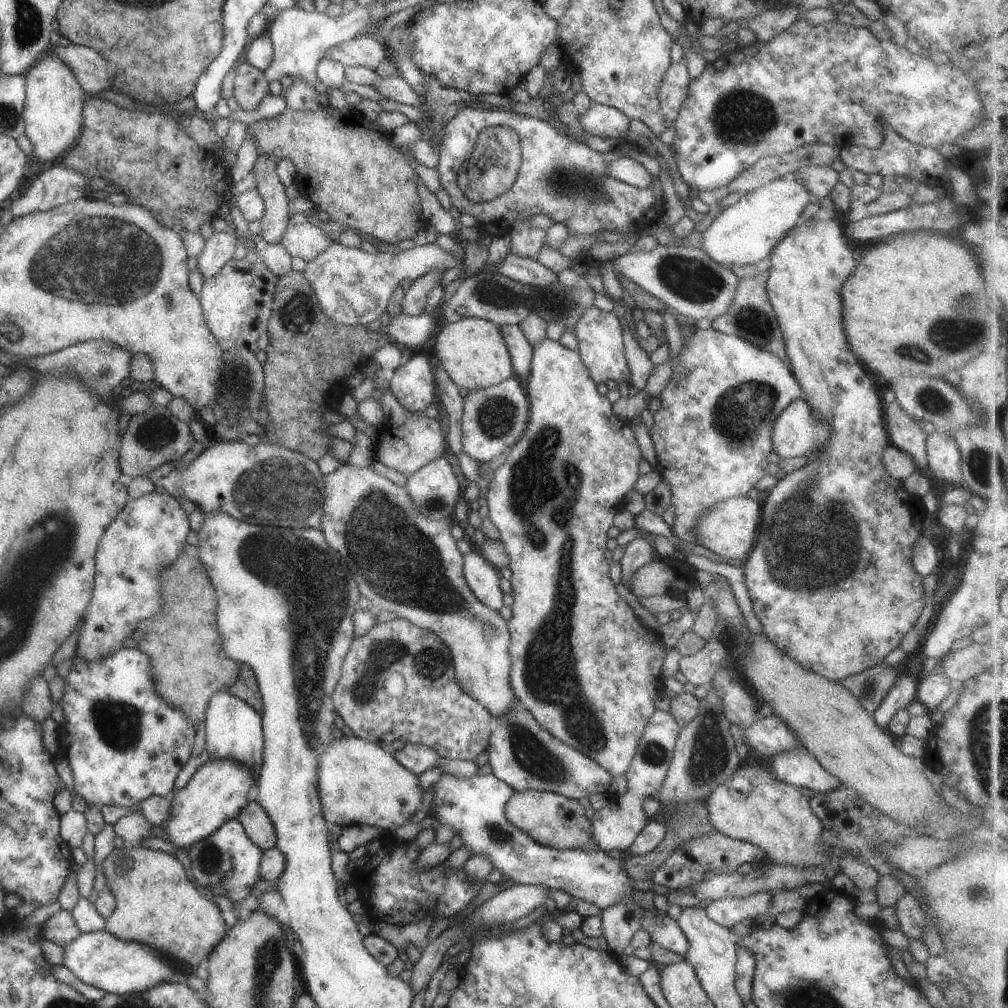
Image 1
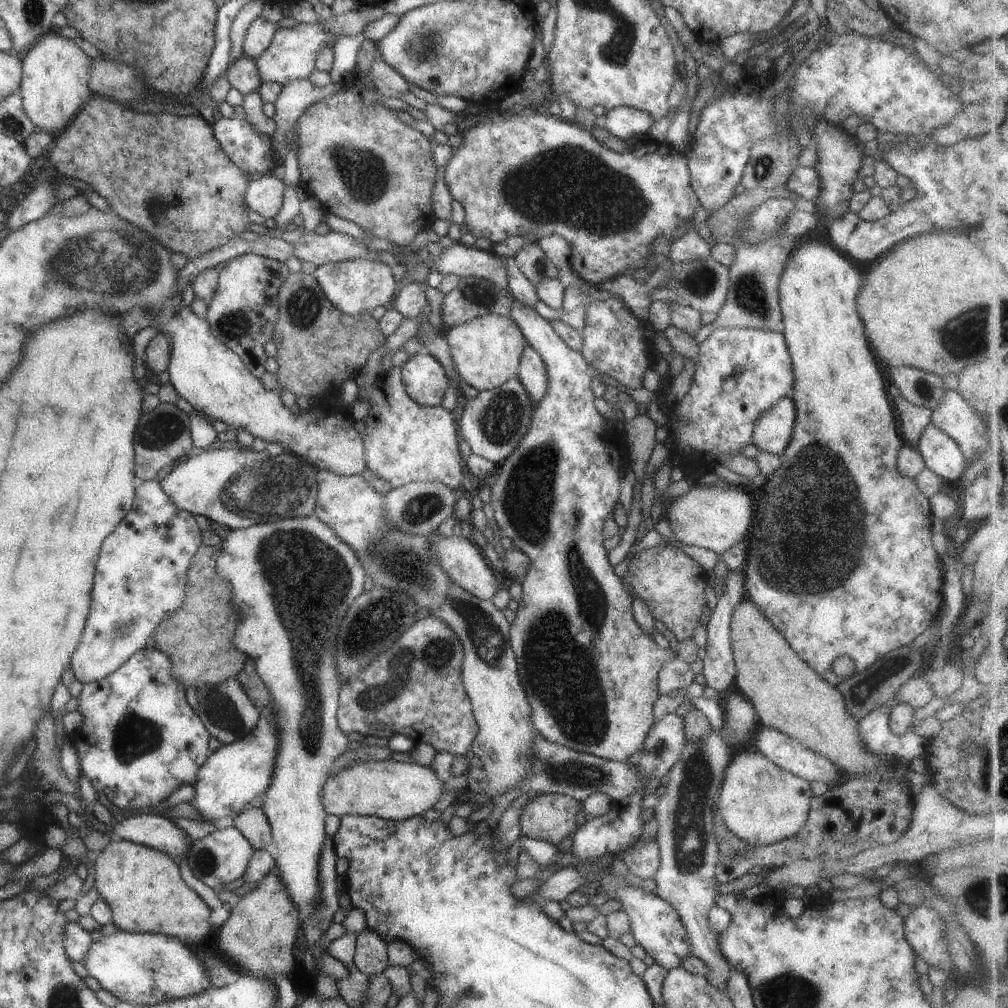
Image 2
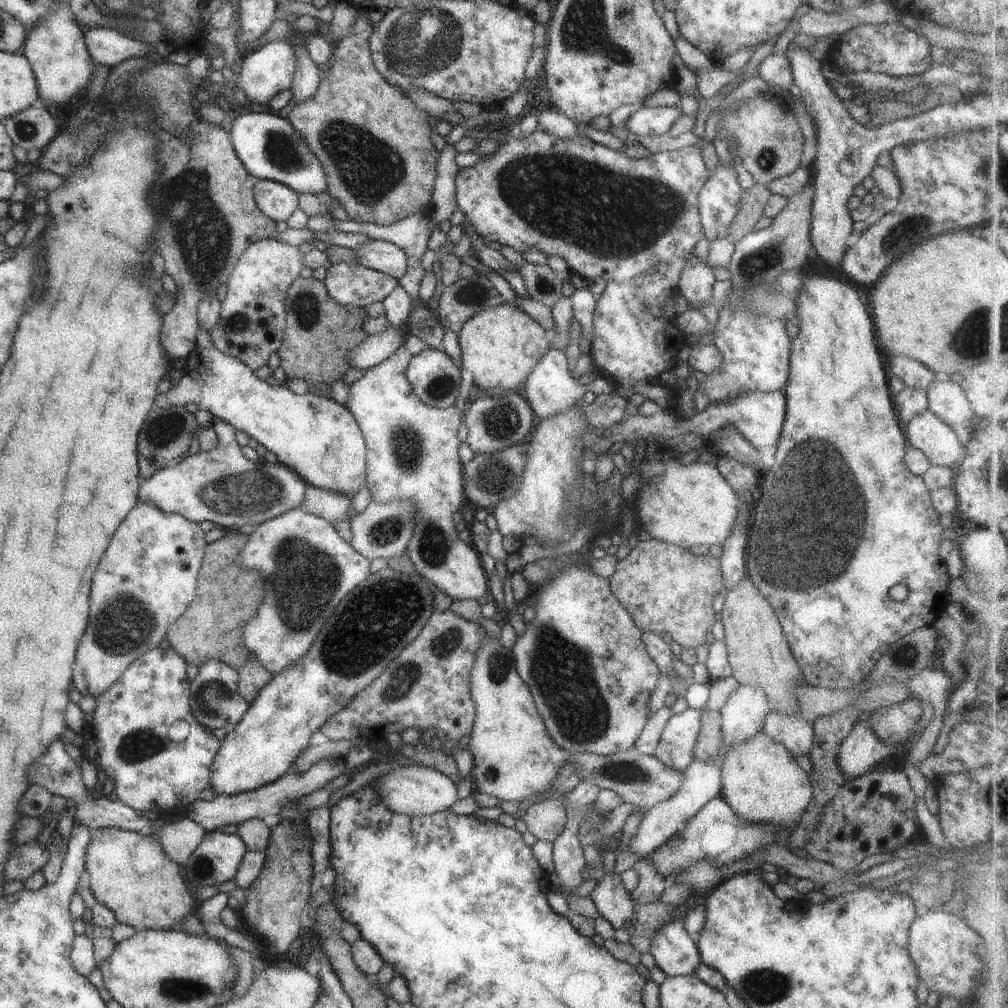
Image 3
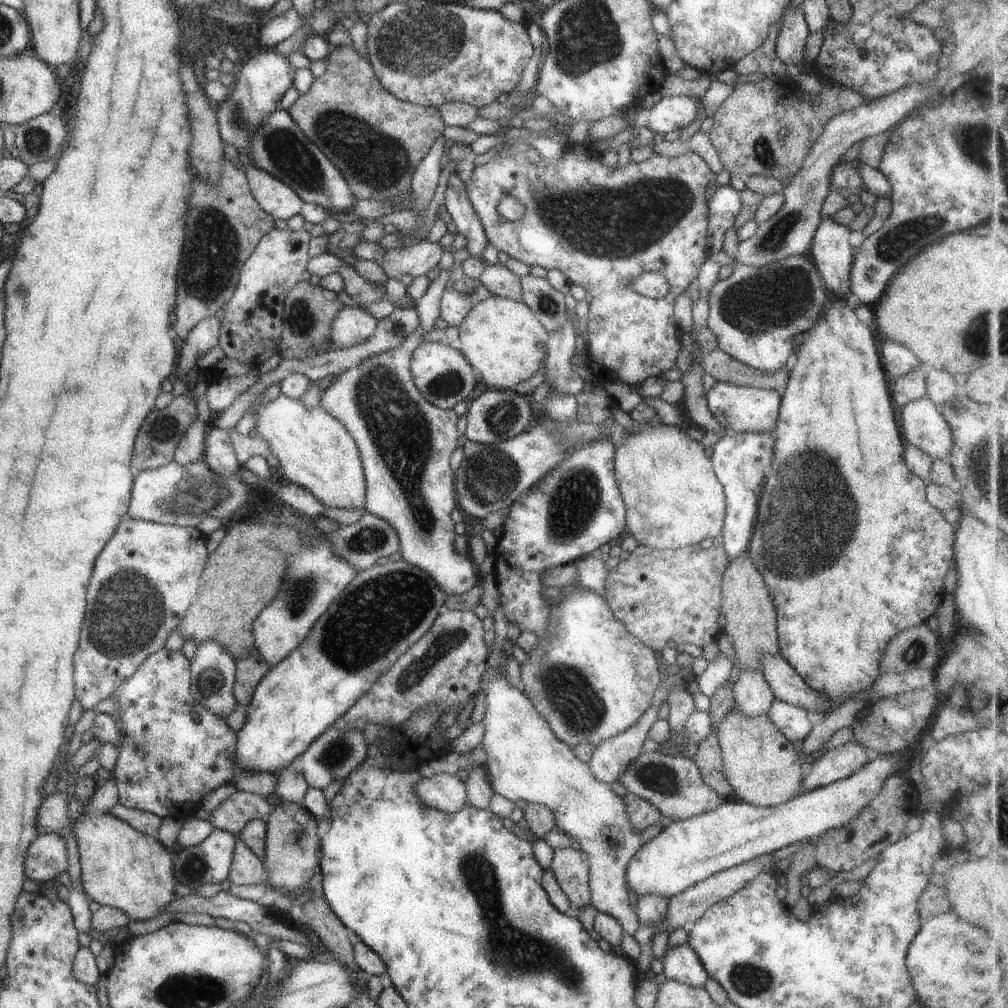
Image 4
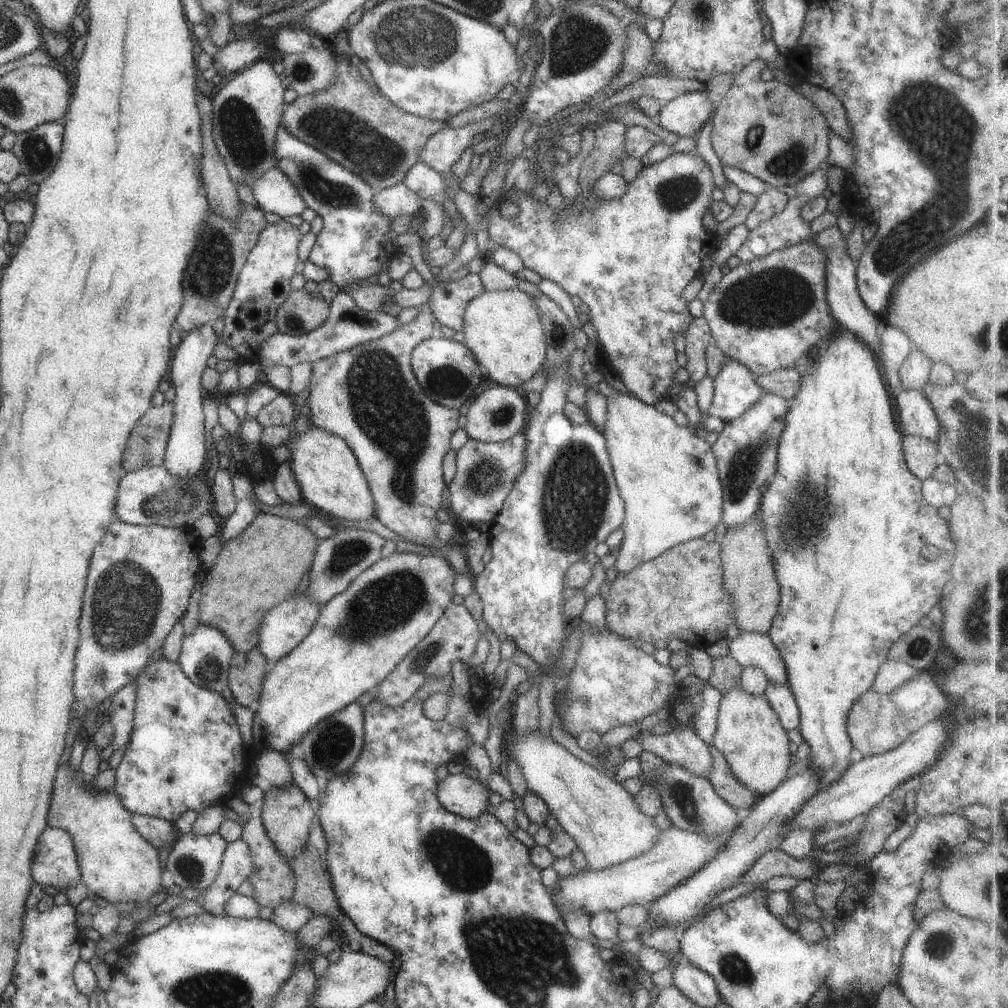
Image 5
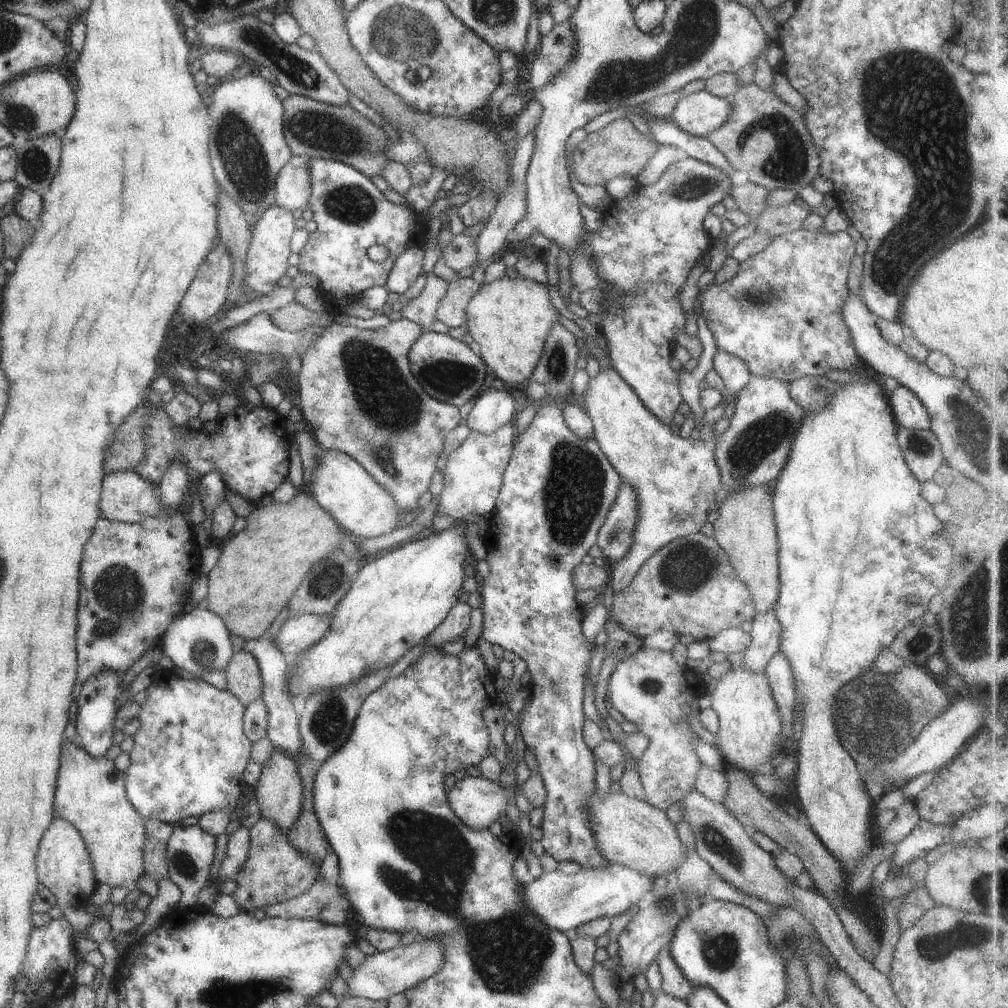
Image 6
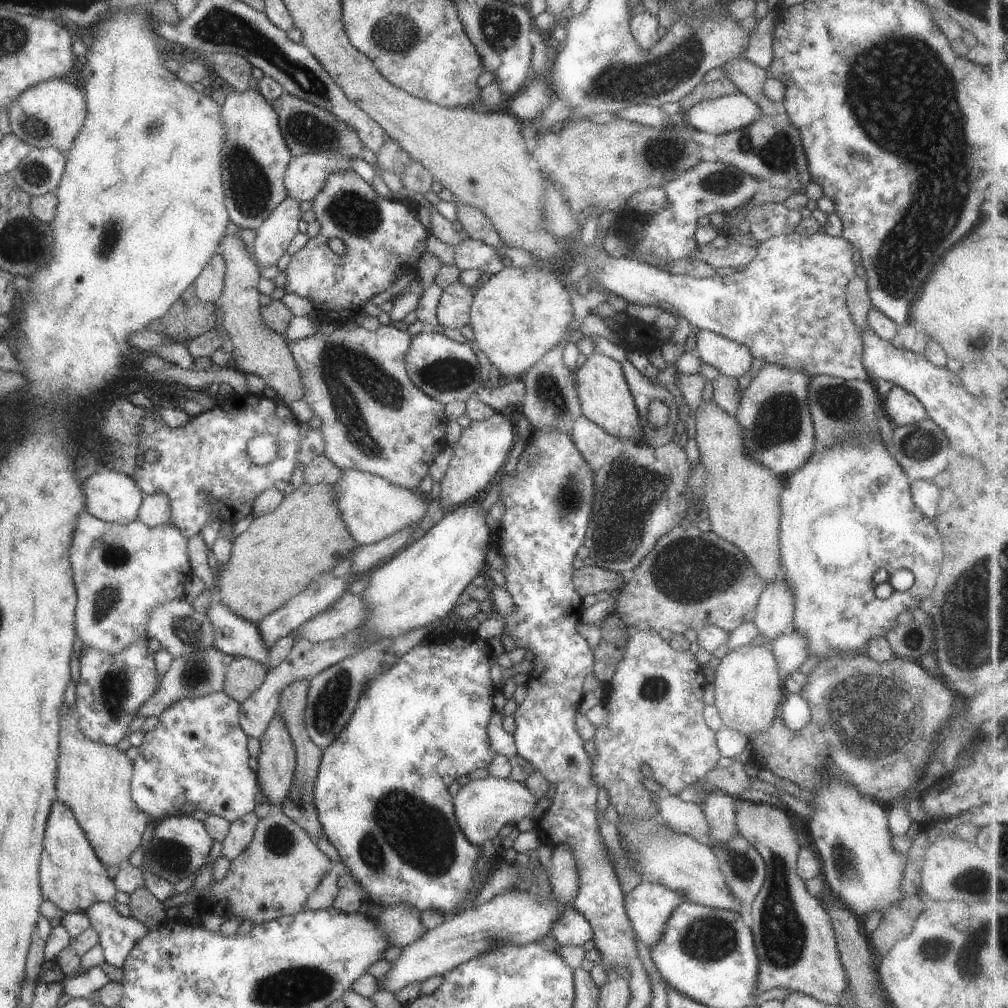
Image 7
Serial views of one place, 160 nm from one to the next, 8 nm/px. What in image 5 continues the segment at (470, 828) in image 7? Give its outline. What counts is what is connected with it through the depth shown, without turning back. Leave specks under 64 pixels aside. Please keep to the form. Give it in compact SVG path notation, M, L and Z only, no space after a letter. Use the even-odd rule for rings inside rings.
M449 773L445 778L436 781L434 788L434 795L441 807L466 819L475 818L485 812L490 794L483 783L462 773Z

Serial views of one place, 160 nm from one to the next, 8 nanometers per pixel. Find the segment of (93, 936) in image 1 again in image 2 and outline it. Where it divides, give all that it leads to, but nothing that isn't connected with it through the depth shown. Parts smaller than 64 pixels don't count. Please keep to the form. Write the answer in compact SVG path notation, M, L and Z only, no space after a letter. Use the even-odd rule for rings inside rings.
M119 931L113 935L101 936L92 942L85 953L81 964L91 978L95 978L102 989L116 996L119 1001L141 1006L153 1006L163 1001L188 997L211 986L207 974L203 972L196 951L184 946L179 939L153 934Z

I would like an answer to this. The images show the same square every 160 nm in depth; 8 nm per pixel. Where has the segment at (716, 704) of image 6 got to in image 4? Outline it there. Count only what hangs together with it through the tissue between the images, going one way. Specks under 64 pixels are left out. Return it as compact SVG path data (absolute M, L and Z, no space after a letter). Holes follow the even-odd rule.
M731 709L716 726L716 735L722 760L722 773L732 790L732 799L760 807L772 807L789 800L801 792L801 755L785 736L777 730L766 713L748 717L743 713Z

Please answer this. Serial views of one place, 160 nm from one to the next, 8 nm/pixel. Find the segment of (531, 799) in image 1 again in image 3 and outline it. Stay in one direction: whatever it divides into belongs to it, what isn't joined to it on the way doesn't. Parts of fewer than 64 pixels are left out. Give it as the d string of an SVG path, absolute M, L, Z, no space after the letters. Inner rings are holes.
M543 799L533 802L523 812L523 822L527 832L539 841L552 843L563 831L566 814L559 800Z

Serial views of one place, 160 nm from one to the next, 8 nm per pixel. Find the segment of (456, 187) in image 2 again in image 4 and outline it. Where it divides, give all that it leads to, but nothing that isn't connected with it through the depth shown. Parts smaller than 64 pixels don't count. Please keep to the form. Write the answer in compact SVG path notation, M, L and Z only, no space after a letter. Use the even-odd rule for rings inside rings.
M581 140L579 143L569 143L559 152L559 156L555 156L555 160L551 160L551 164L545 164L542 157L532 152L533 162L527 159L517 160L515 156L491 157L487 162L469 169L464 175L465 188L468 199L470 200L473 210L476 212L478 219L481 221L482 229L486 238L486 242L495 246L497 251L507 253L507 256L532 266L541 266L549 272L550 270L558 270L565 278L568 284L576 284L581 286L585 294L591 298L589 302L588 311L585 316L587 319L587 333L589 340L587 340L586 363L591 370L593 376L598 375L602 378L602 374L613 372L619 380L623 383L629 384L632 387L639 386L643 380L649 377L659 377L670 368L674 368L675 356L682 348L679 340L679 329L673 321L672 310L674 298L677 297L688 284L695 281L695 275L700 264L703 264L708 253L708 242L706 233L706 200L705 200L705 186L711 182L716 176L709 170L709 167L697 154L694 152L684 152L683 154L674 157L664 157L658 154L651 153L649 158L641 162L634 163L628 161L624 166L619 167L617 163L613 168L601 163L599 152L589 144L589 141ZM506 194L514 196L526 208L523 216L516 221L506 221L497 214L497 202ZM649 271L658 272L665 278L669 285L667 294L662 297L652 299L636 292L629 286L629 282L641 273Z

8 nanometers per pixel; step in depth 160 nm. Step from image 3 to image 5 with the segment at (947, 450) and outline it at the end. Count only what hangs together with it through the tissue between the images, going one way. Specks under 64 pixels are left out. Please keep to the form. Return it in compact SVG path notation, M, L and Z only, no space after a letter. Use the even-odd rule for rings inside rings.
M915 389L897 392L895 408L897 408L899 430L904 436L915 435L936 442L939 423L923 392Z

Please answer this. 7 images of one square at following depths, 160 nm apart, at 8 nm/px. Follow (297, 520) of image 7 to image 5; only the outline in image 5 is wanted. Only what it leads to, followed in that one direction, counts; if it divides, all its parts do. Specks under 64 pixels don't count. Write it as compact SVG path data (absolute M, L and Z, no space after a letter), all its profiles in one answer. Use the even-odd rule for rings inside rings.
M259 513L235 538L220 546L211 568L201 582L198 602L198 624L218 628L237 652L247 652L256 646L262 616L276 604L293 594L301 578L308 572L319 540L305 527L302 520Z

